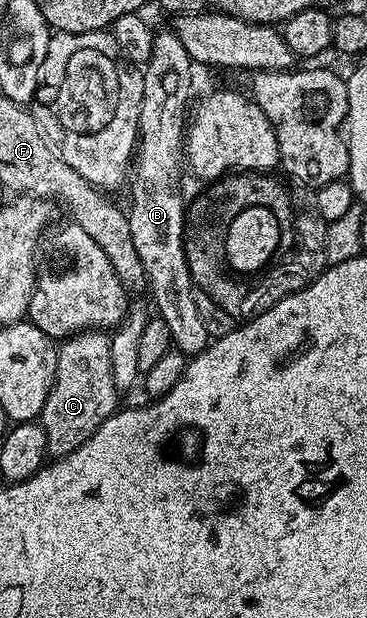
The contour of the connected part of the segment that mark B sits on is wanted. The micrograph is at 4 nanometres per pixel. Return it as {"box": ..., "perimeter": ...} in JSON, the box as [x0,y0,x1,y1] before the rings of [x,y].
{"box":[127,31,209,358],"perimeter":[[[167,31],[167,33],[156,32],[151,38],[151,54],[147,60],[147,64],[142,66],[141,72],[143,74],[143,102],[141,103],[141,115],[139,116],[139,136],[137,138],[137,148],[133,154],[133,177],[135,179],[131,183],[131,209],[127,213],[129,219],[129,232],[133,235],[133,243],[137,247],[137,255],[141,255],[141,263],[143,264],[143,272],[145,274],[146,282],[151,285],[151,297],[155,300],[154,312],[165,319],[165,323],[169,323],[169,335],[171,336],[171,343],[174,348],[180,349],[182,353],[187,354],[188,358],[193,358],[201,351],[205,351],[209,344],[209,338],[205,331],[204,324],[201,323],[200,312],[197,311],[197,303],[195,298],[197,296],[196,286],[191,280],[190,265],[187,262],[186,247],[184,245],[184,228],[185,228],[185,213],[183,217],[183,197],[179,194],[179,165],[181,169],[181,162],[185,157],[185,120],[189,115],[189,106],[191,101],[191,69],[193,70],[193,62],[189,51],[185,51],[185,46],[181,44],[181,39],[177,39],[174,31]]]}

